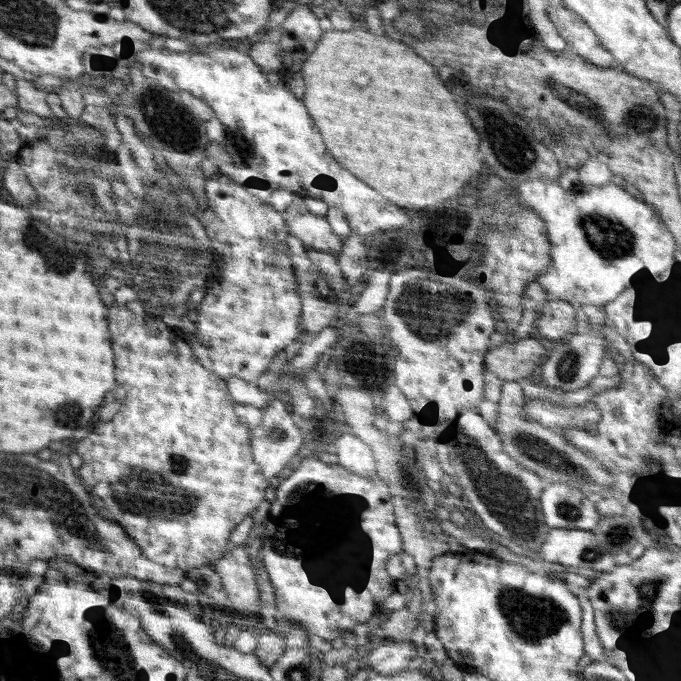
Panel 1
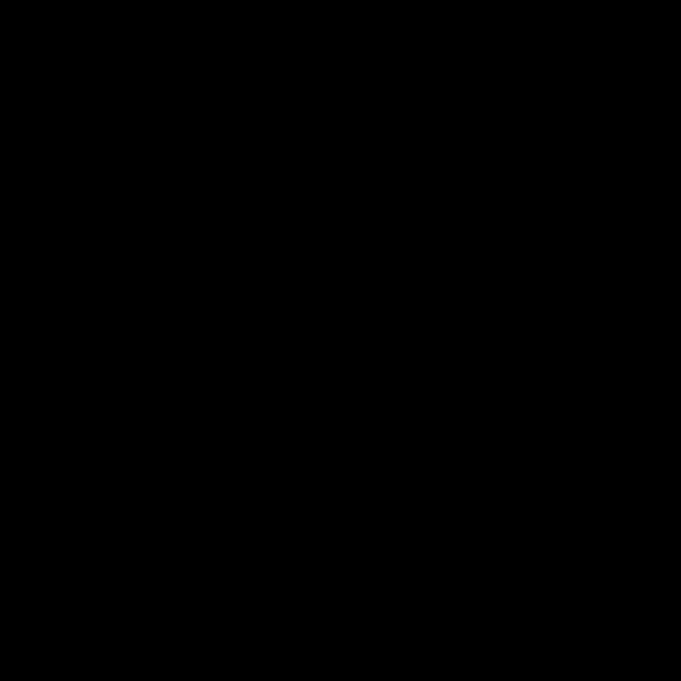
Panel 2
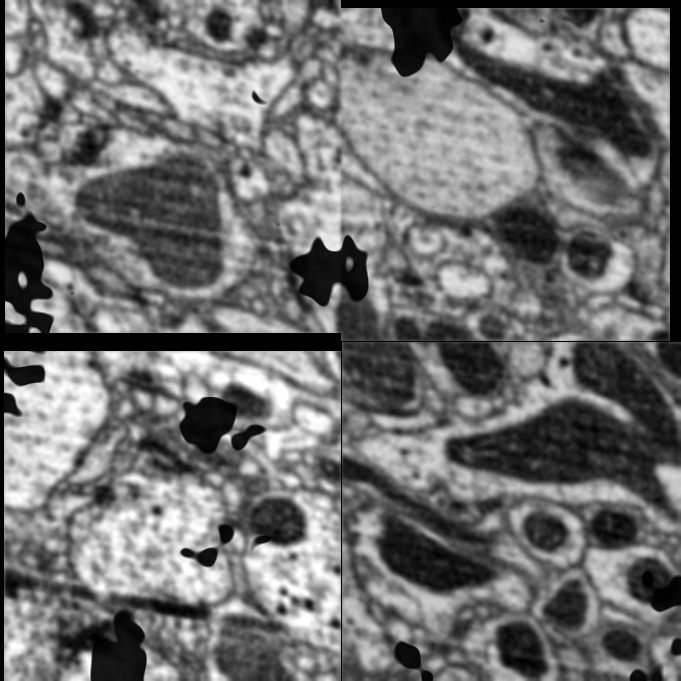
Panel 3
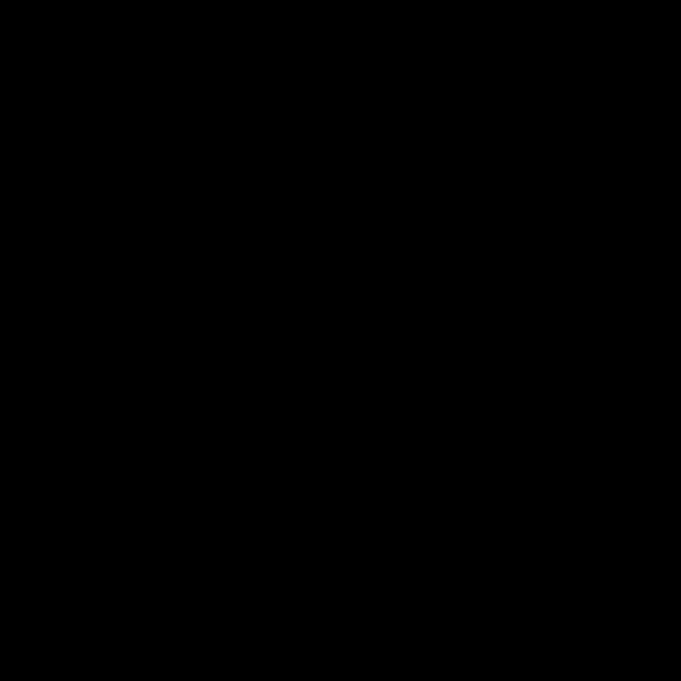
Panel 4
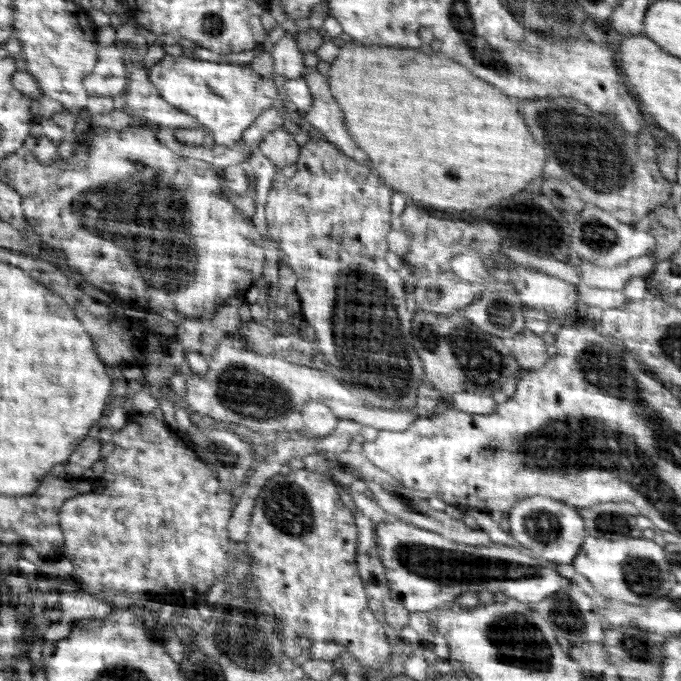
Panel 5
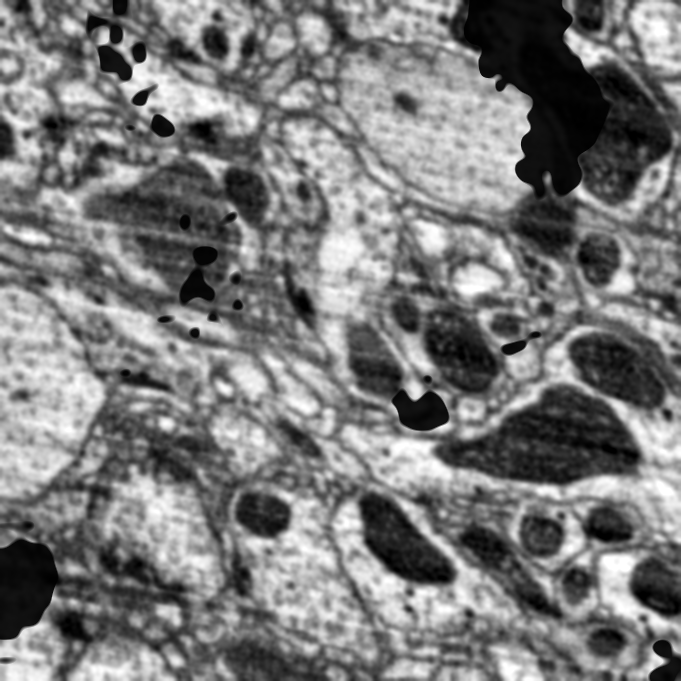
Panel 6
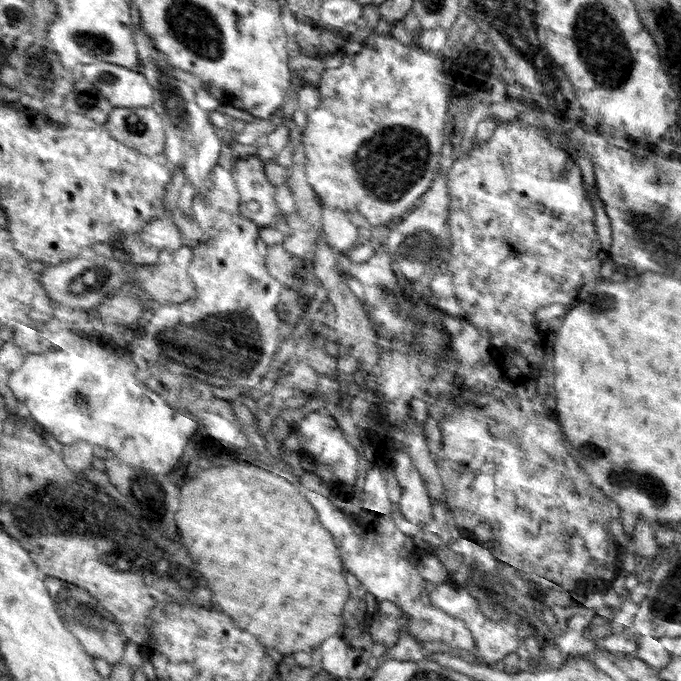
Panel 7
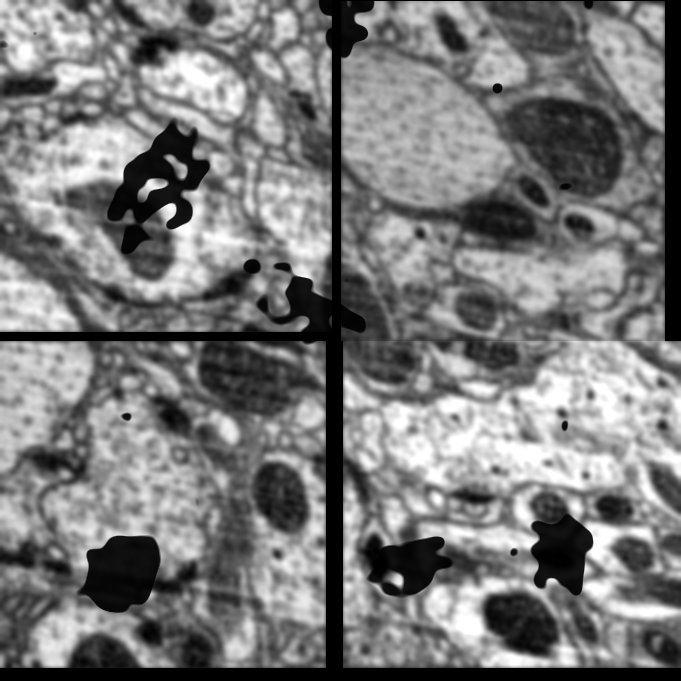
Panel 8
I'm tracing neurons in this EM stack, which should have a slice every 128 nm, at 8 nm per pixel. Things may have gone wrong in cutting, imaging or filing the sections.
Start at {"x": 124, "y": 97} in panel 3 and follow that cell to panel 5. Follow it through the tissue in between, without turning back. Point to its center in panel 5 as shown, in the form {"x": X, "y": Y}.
{"x": 143, "y": 100}

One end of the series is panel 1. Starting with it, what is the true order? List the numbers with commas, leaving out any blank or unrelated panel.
1, 7, 8, 5, 3, 6

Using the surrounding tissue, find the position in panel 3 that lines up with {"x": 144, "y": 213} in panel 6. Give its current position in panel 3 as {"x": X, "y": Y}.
{"x": 149, "y": 205}

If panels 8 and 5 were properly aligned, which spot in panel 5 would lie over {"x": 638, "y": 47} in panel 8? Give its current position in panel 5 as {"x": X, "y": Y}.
{"x": 655, "y": 46}

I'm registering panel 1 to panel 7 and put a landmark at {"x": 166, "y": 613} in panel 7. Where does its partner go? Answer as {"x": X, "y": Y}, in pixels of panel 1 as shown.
{"x": 482, "y": 47}

